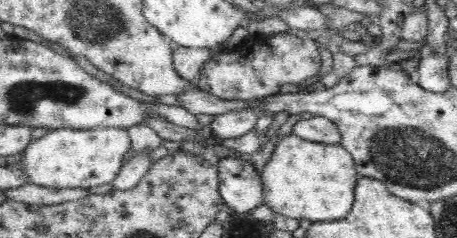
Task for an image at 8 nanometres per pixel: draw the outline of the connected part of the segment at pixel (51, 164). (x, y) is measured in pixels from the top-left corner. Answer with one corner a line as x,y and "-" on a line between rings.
124,128
58,129
33,140
16,165
23,168
30,184
54,189
88,189
111,183
121,171
122,159
128,149
131,149
131,142

